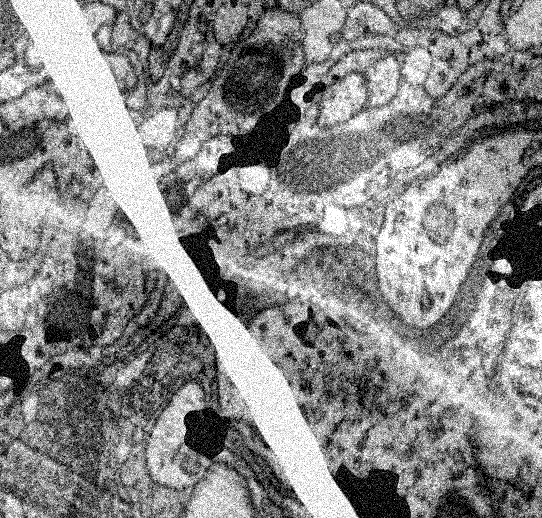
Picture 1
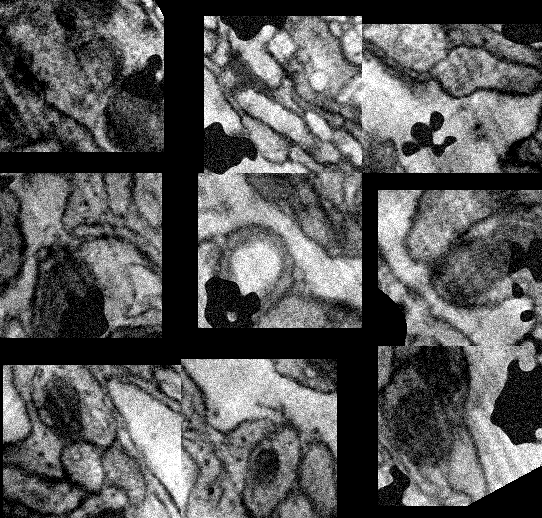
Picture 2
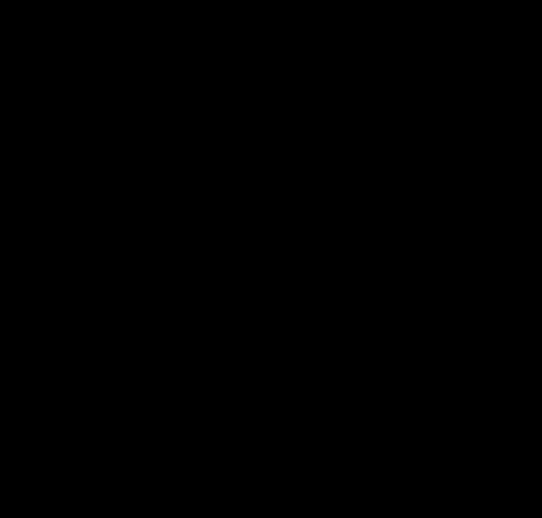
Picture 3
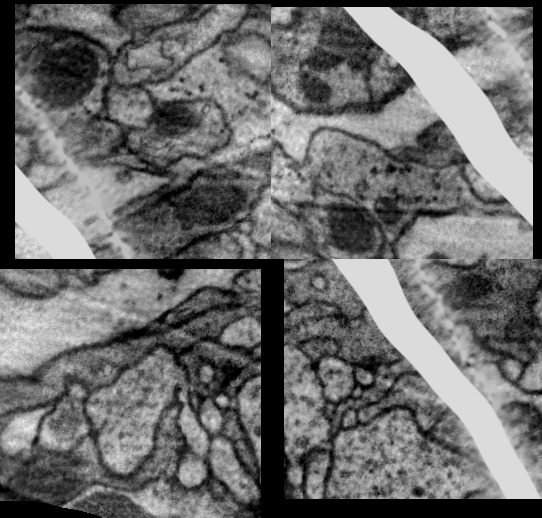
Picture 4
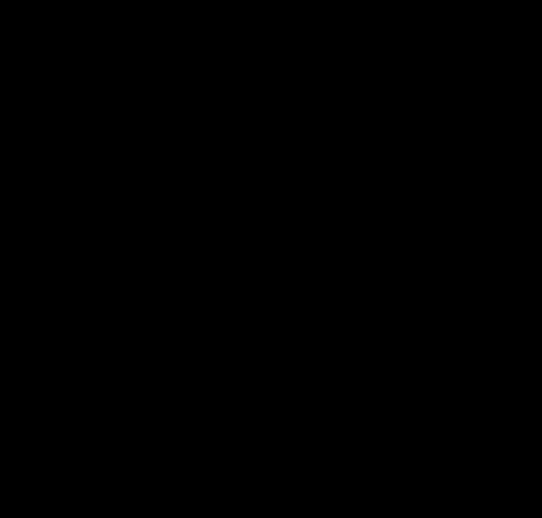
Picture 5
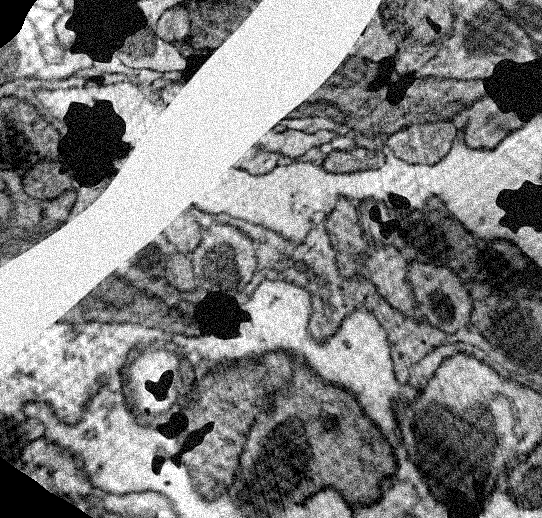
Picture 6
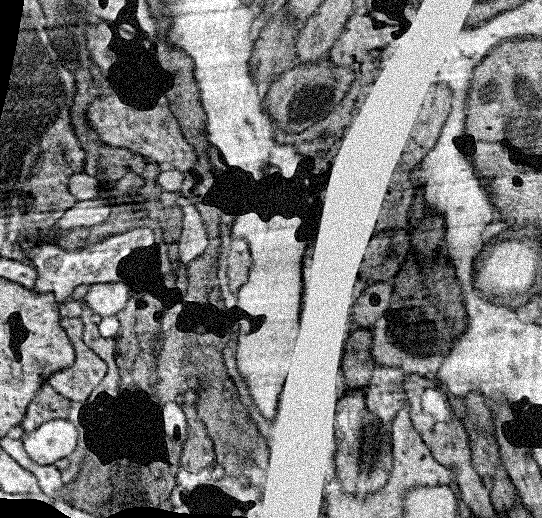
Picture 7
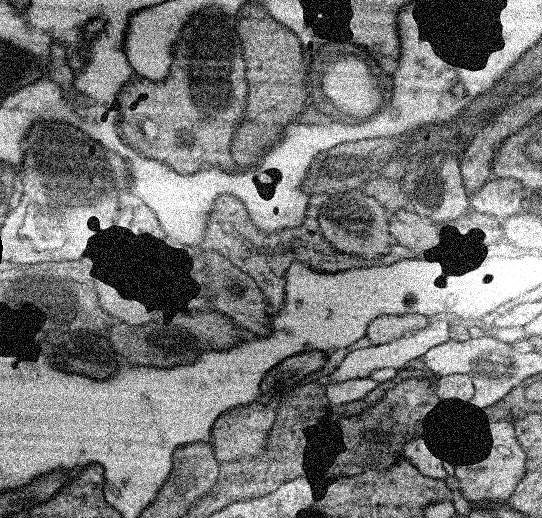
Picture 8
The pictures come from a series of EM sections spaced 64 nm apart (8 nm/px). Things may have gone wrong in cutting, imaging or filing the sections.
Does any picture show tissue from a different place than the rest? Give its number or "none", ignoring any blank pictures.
1

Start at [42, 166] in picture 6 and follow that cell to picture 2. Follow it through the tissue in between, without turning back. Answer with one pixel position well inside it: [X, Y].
[83, 462]

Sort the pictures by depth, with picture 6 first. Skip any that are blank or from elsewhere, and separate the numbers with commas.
6, 8, 2, 7, 4

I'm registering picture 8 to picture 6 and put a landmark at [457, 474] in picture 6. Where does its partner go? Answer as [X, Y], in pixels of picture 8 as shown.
[65, 161]

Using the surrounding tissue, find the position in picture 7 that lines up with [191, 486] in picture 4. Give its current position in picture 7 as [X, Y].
[66, 182]

